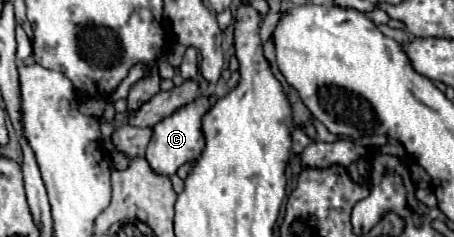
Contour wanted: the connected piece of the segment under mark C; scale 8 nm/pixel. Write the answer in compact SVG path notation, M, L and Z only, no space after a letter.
M198 96L196 100L184 104L182 108L178 108L176 112L166 116L158 124L154 124L152 138L150 138L150 144L148 144L148 150L146 150L146 160L150 162L150 166L156 172L172 176L172 174L176 174L178 166L182 166L184 162L192 162L200 156L200 150L204 148L204 134L200 130L200 122L202 122L202 116L208 110L210 110L208 98Z

